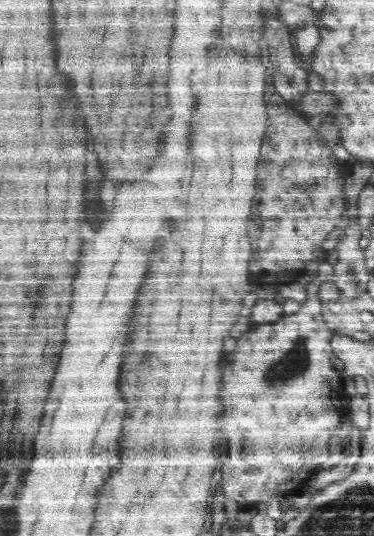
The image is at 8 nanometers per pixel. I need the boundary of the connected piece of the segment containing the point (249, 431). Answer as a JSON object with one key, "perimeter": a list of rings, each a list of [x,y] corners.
{"perimeter":[[[310,298],[298,314],[284,314],[282,320],[274,324],[258,324],[258,328],[238,338],[234,370],[226,374],[222,382],[220,426],[217,428],[222,448],[220,484],[228,498],[234,498],[236,502],[270,500],[286,490],[302,486],[308,476],[318,470],[318,462],[322,462],[322,452],[328,452],[320,446],[324,446],[326,438],[331,440],[330,432],[340,424],[340,416],[346,412],[344,400],[348,400],[350,392],[348,384],[344,384],[342,390],[342,380],[347,381],[330,361],[334,358],[330,340],[332,330],[322,318],[318,298]]]}

